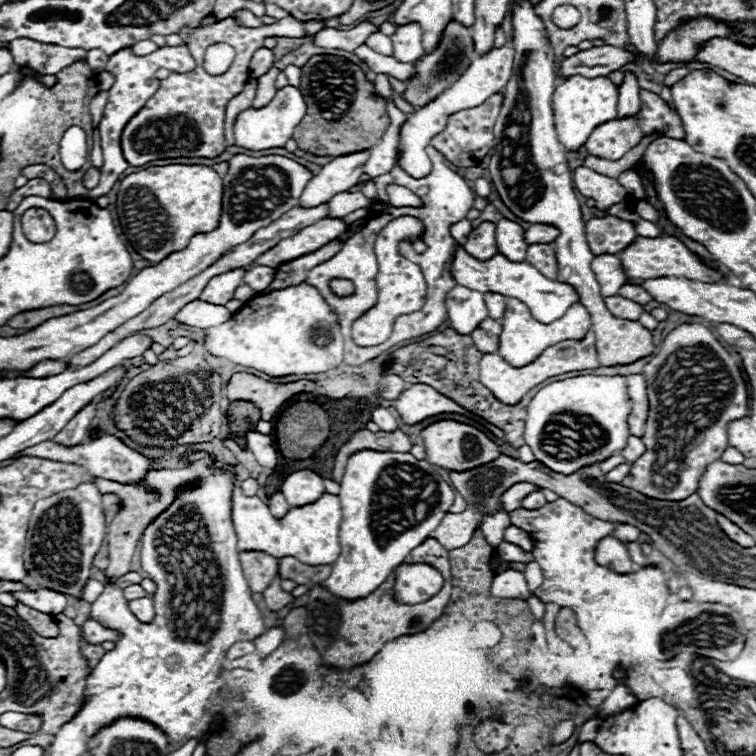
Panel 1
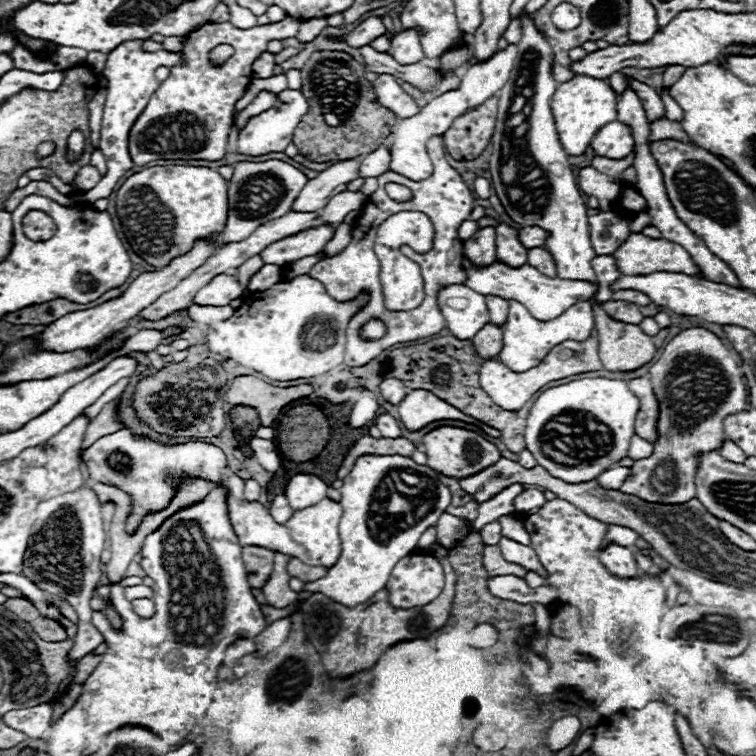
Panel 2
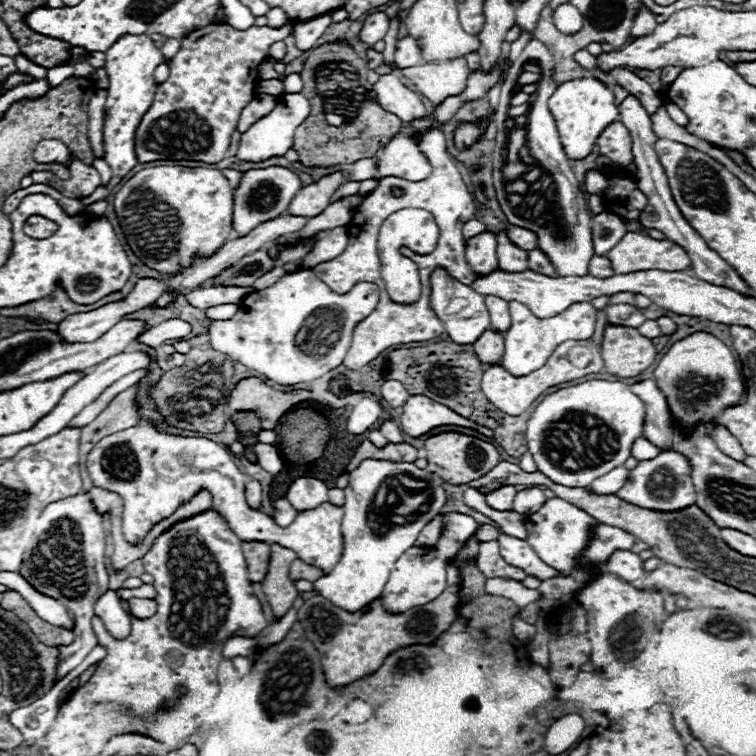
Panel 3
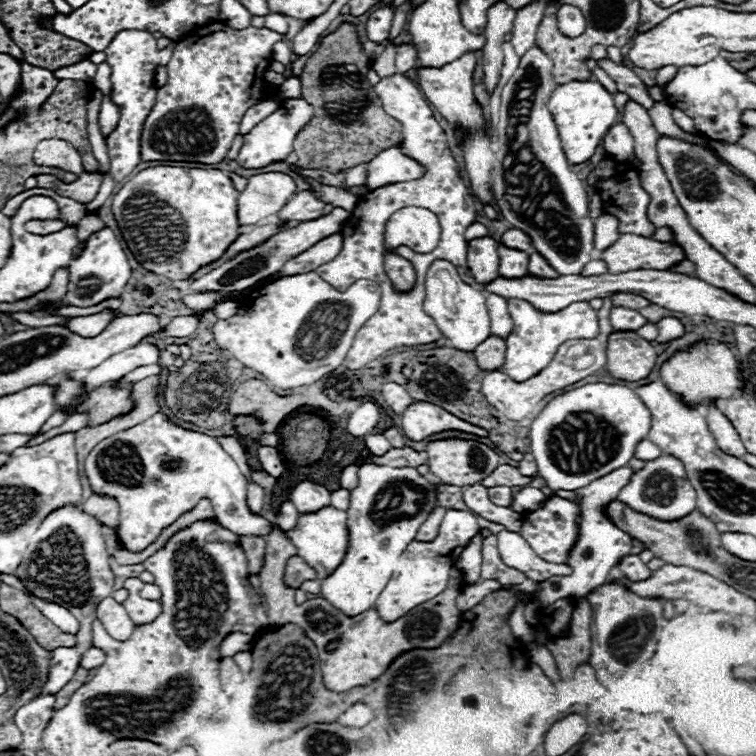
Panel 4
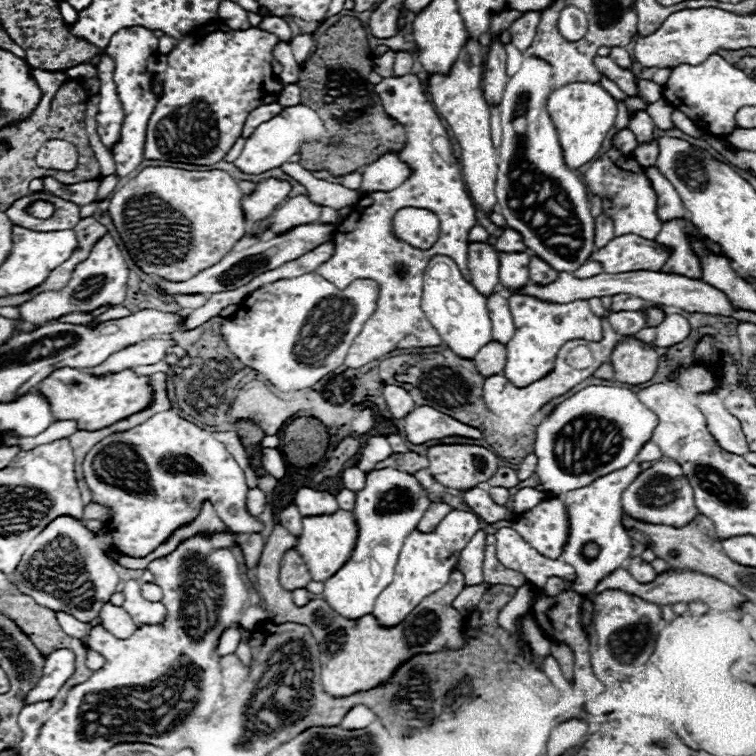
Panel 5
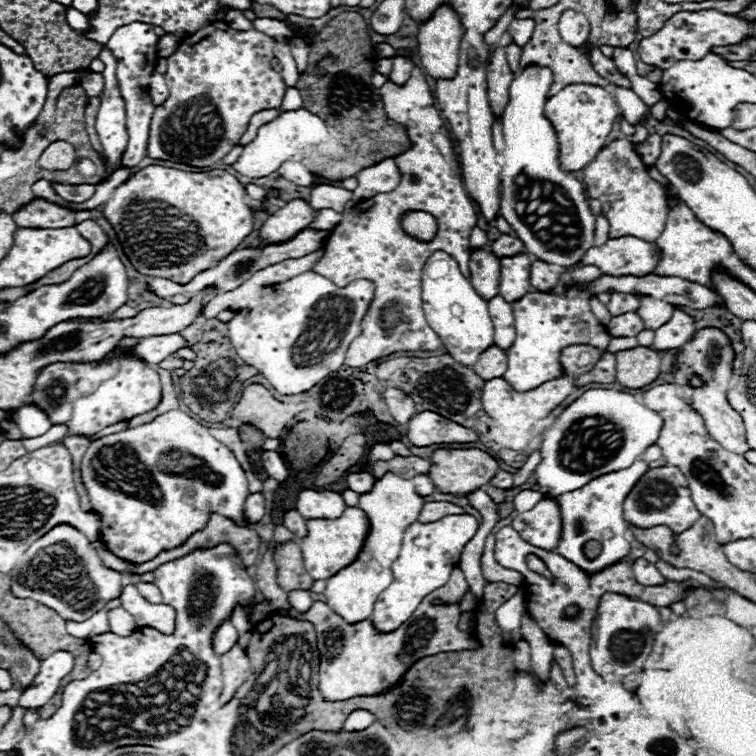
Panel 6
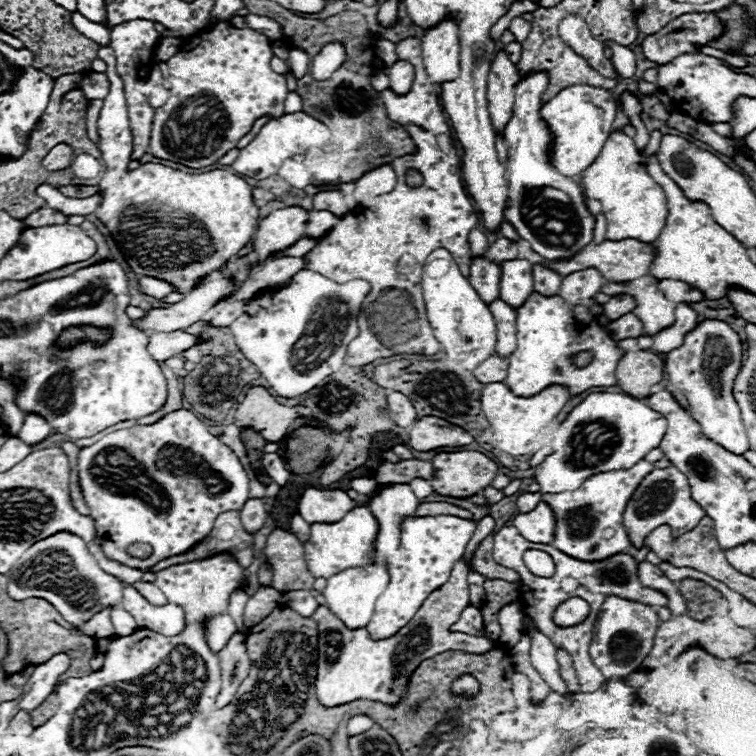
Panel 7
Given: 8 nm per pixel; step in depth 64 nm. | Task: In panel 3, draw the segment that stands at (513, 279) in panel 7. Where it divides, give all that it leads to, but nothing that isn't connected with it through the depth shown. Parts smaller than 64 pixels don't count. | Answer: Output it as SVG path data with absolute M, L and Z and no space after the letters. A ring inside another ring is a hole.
M506 232L498 234L498 268L504 272L524 272L528 268L528 252L510 244Z

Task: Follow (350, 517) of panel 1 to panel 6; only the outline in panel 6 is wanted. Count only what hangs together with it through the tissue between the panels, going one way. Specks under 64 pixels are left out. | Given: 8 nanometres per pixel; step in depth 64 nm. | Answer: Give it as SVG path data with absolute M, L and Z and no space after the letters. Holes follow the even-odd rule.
M386 474L376 480L374 488L360 496L358 508L362 508L370 520L370 534L364 542L364 548L358 560L332 578L324 580L326 589L321 594L310 595L314 601L330 604L330 608L342 616L348 624L356 624L368 620L374 610L374 602L386 586L392 584L392 562L398 558L398 550L402 546L402 536L410 522L418 520L418 514L424 506L422 496L414 492L414 484L410 480L402 480L394 474Z

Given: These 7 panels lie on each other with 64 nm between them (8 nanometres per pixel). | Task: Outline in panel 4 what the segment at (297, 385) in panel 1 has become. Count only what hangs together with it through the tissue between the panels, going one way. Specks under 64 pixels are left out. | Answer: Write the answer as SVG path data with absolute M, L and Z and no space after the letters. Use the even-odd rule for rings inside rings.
M254 378L240 384L228 410L232 416L258 418L264 432L272 434L278 430L280 422L300 406L304 406L304 396L278 396L262 380Z

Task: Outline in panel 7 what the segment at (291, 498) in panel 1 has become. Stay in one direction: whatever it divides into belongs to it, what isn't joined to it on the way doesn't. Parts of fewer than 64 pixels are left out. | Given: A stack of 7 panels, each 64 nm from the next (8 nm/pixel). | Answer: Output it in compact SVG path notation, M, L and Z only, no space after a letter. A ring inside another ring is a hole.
M380 484L364 496L364 500L352 500L344 490L318 490L318 488L308 488L298 504L300 516L308 524L332 524L342 520L352 508L364 506L366 500L370 500L378 492Z

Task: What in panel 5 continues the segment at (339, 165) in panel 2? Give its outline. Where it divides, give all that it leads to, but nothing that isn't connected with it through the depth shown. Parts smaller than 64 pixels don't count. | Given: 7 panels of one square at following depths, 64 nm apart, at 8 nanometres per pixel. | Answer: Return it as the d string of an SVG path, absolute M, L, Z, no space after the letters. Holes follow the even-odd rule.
M294 196L274 212L274 220L268 230L276 236L284 234L296 226L316 222L320 218L320 212L322 206L316 206L308 196Z

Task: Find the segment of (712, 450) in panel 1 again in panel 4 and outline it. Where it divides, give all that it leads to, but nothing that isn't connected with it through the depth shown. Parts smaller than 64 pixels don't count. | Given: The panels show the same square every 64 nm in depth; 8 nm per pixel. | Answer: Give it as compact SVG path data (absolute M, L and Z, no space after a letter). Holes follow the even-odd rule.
M700 342L690 352L674 354L662 368L660 380L666 380L674 392L682 394L684 400L704 402L708 398L734 398L740 392L738 362L726 344ZM660 456L658 460L646 462L642 470L636 470L632 480L622 488L618 494L618 500L626 506L630 506L636 512L648 514L656 520L680 520L692 510L696 510L696 492L690 486L690 482L678 482L678 476L682 476L682 462L674 456Z

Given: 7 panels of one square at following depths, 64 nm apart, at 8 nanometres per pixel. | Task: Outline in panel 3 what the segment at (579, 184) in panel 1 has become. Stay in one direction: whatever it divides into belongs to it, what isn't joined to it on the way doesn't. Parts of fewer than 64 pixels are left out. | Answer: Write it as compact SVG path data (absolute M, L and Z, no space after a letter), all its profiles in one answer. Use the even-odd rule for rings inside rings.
M590 170L586 174L586 192L590 194L602 194L606 190L606 176L598 170Z

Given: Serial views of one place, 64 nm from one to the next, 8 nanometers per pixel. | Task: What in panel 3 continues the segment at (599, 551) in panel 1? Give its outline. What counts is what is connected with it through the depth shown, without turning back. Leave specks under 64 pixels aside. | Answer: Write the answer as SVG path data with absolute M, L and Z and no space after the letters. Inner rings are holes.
M618 550L606 564L606 568L612 572L612 574L618 574L622 580L628 580L628 582L634 582L638 578L642 578L644 574L644 566L642 566L642 560L638 554L634 552L622 552Z

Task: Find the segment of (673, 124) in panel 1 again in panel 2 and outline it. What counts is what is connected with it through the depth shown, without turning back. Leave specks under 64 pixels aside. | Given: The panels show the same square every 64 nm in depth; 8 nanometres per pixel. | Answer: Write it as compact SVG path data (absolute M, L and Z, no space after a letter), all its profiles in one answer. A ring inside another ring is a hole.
M626 76L626 82L628 82L628 86L634 88L634 92L640 96L642 106L646 108L646 118L648 118L648 122L654 122L656 118L664 116L664 104L662 104L660 96L658 96L650 86L646 86L644 82L634 80L632 76ZM615 120L602 126L596 132L596 136L592 140L592 148L598 156L622 160L634 150L634 138L632 138L632 132L626 124Z

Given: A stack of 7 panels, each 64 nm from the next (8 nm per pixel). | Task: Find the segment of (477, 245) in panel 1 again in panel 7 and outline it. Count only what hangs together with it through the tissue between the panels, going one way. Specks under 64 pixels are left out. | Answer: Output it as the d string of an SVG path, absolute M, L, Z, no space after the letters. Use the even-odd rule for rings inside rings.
M474 258L470 264L470 284L478 288L478 294L486 304L498 300L498 284L500 284L500 266L488 262L486 258Z

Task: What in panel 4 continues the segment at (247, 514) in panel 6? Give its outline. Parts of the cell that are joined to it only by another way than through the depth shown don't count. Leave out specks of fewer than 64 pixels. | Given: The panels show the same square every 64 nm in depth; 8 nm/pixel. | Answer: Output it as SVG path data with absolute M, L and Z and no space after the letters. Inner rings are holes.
M250 482L248 484L248 508L254 514L258 514L262 510L262 506L264 506L264 490L258 484Z

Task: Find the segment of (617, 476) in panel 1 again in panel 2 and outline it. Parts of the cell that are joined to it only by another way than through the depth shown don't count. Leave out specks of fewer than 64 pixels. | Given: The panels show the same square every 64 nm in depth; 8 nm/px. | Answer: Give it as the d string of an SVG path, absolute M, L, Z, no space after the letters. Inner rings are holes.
M616 466L616 468L610 468L610 470L606 470L602 476L598 476L598 484L602 486L602 488L608 488L608 490L618 490L622 484L624 484L624 480L628 478L628 474L630 474L630 468L624 468L624 466Z

